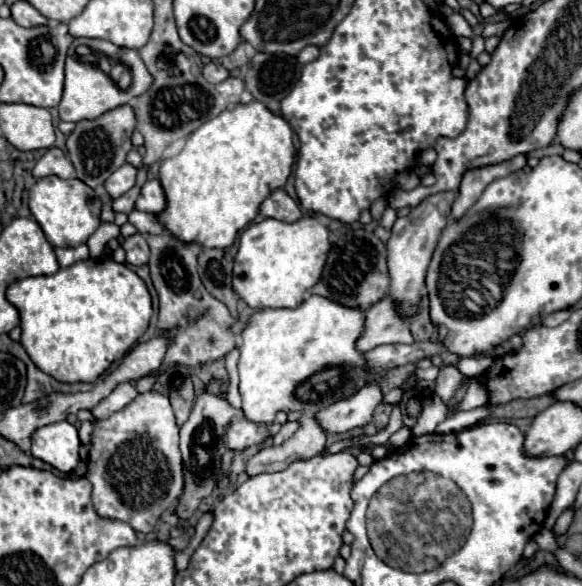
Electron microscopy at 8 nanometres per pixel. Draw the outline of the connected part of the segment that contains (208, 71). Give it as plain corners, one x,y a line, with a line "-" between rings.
209,62
209,64
205,64
205,68
203,68
203,76
207,78
207,82
219,84
219,82
223,82
223,80
229,78
229,70
223,68
223,66
217,64
217,62

